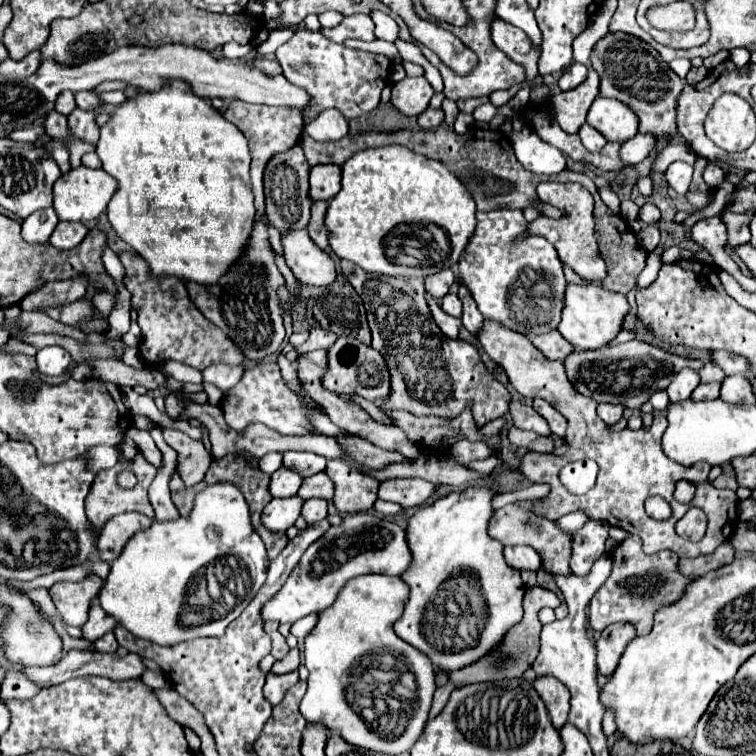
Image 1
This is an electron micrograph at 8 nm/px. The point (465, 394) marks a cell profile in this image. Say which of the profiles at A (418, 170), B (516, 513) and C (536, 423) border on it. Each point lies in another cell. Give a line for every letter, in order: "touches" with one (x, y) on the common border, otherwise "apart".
A: touches (379, 273)
B: apart
C: touches (507, 406)

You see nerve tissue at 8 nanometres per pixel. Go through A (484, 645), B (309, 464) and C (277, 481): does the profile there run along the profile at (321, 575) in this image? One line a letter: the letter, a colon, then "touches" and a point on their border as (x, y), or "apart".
A: touches (409, 550)
B: apart
C: apart

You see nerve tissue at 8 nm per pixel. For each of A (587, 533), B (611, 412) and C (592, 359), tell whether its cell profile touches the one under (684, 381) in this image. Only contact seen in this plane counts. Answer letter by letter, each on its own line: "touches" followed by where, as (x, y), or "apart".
A: apart
B: apart
C: touches (679, 371)

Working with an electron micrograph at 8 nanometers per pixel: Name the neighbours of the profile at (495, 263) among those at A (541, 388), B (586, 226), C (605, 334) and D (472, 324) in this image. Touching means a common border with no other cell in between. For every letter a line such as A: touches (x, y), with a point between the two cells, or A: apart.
A: touches (508, 328)
B: touches (547, 240)
C: touches (563, 307)
D: touches (472, 299)

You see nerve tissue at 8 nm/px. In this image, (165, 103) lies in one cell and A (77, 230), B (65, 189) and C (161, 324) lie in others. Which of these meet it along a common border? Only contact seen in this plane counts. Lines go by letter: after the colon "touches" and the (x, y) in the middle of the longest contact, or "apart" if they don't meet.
A: apart
B: touches (116, 190)
C: touches (150, 268)

